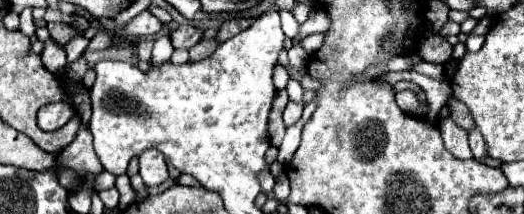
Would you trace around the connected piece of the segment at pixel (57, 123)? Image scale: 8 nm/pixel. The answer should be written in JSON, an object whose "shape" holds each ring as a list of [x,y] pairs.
{"shape":[[[49,103],[39,109],[39,127],[41,129],[59,129],[63,127],[75,111],[67,103]]]}

